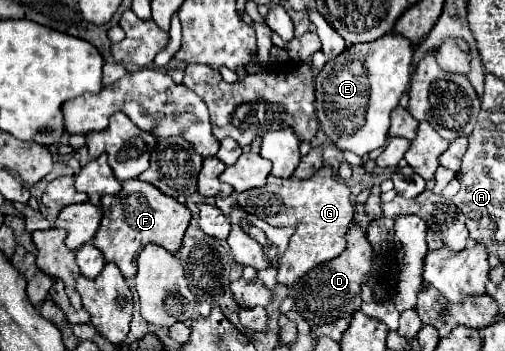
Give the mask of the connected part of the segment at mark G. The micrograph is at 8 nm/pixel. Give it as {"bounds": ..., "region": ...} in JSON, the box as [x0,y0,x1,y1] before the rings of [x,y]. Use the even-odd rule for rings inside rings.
{"bounds":[237,167,355,285],"region":[[[321,167],[317,175],[299,181],[299,179],[279,179],[269,175],[267,183],[259,189],[249,189],[237,195],[237,205],[267,221],[273,227],[293,227],[295,233],[289,241],[289,247],[283,259],[277,265],[277,281],[283,285],[295,283],[309,269],[335,259],[345,249],[345,233],[353,223],[355,207],[351,201],[349,187],[333,177],[329,167]]]}

